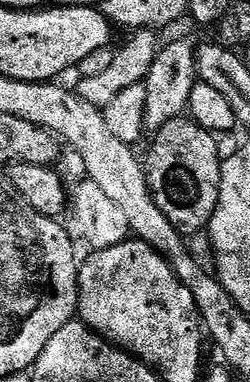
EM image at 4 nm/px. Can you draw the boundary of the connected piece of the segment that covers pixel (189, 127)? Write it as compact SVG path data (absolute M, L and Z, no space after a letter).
M180 117L154 132L152 139L149 157L145 159L145 176L155 205L180 236L204 230L219 198L222 162L216 136L202 130L194 120Z

